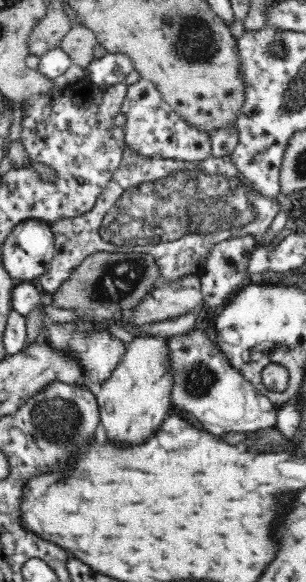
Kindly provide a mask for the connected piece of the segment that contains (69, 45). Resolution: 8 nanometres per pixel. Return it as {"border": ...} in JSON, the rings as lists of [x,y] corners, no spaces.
{"border":[[[72,23],[70,31],[64,35],[61,48],[76,65],[85,68],[94,58],[97,41],[94,32],[81,23]]]}

